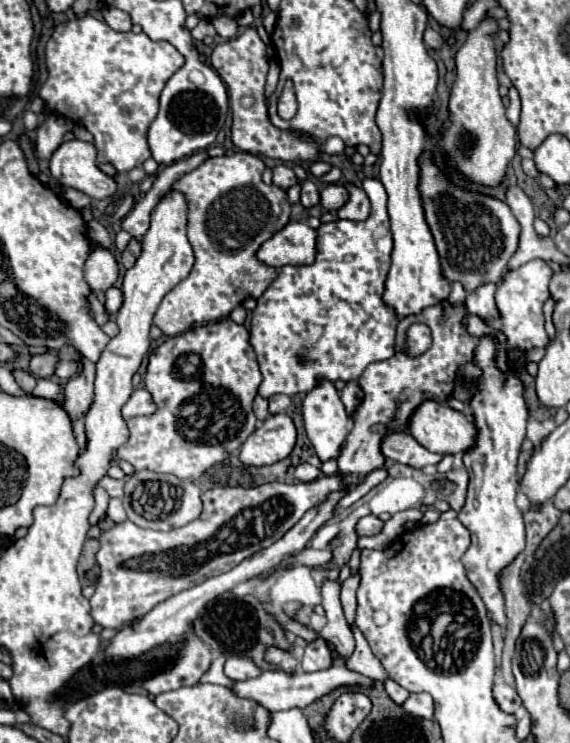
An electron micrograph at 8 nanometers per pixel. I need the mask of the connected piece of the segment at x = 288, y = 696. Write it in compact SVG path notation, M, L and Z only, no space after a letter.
M336 662L332 664L328 670L320 670L314 674L302 672L300 668L294 672L282 672L282 670L274 670L274 672L262 672L260 678L252 678L252 680L244 680L244 682L236 682L234 690L236 694L240 694L242 698L252 698L256 702L260 702L262 706L268 706L268 710L276 712L276 710L288 710L288 708L306 708L308 704L312 704L314 700L326 696L328 692L336 690L336 688L344 688L344 686L364 686L364 688L372 688L374 680L366 678L358 672L350 672L344 662Z

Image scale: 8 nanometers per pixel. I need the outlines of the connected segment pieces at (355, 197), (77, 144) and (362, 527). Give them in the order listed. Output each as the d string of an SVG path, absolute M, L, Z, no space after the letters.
M348 186L348 192L350 192L350 200L338 210L338 218L366 220L370 216L368 196L364 194L362 188L356 188L356 186Z
M70 140L50 158L50 174L66 188L76 188L94 200L116 194L116 180L96 164L96 148L90 142Z
M368 514L368 516L364 516L364 518L358 520L358 524L356 524L356 534L358 534L358 536L374 536L374 534L378 534L378 532L382 530L382 526L384 526L384 524L382 524L376 516Z

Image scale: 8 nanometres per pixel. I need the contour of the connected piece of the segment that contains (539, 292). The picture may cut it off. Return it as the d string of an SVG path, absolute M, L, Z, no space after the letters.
M532 260L524 266L510 270L502 276L498 288L496 288L496 308L500 312L498 318L484 320L494 330L500 330L506 336L506 350L520 350L528 352L532 348L546 348L548 346L548 334L544 330L544 314L542 306L550 298L550 278L552 268L544 260Z

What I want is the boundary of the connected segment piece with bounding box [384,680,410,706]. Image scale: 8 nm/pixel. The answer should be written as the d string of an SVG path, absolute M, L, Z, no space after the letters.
M386 680L384 682L384 688L386 688L386 692L388 692L388 696L396 702L396 704L404 704L406 702L406 698L410 696L410 692L408 690L404 690L400 684L396 684L394 680Z

